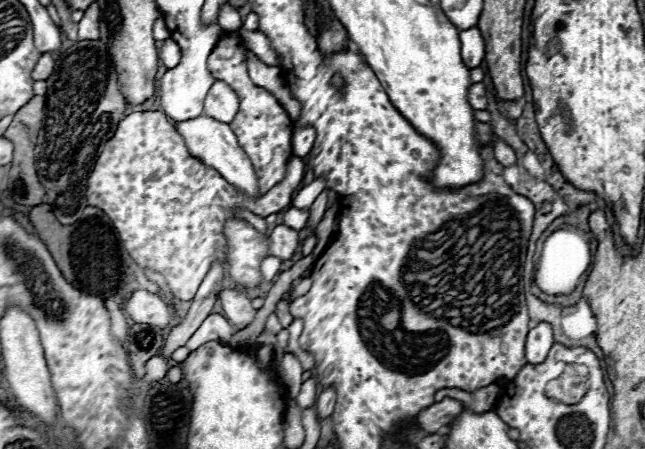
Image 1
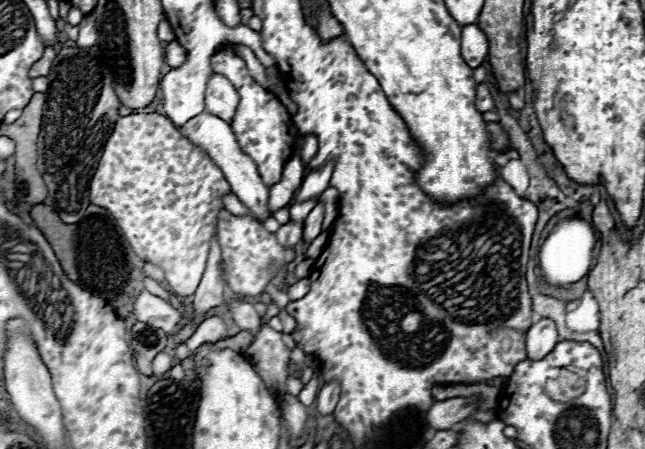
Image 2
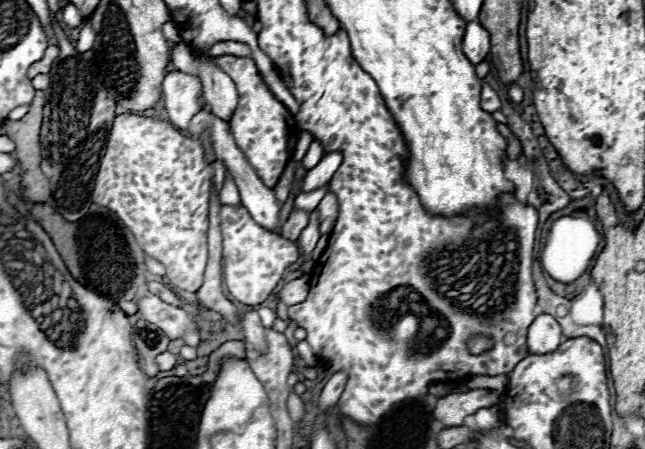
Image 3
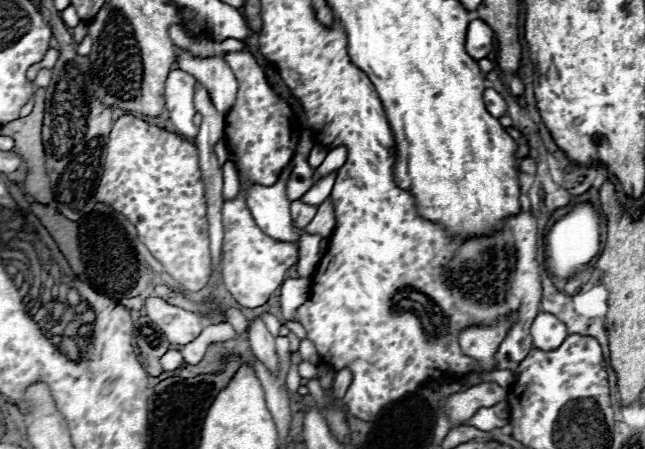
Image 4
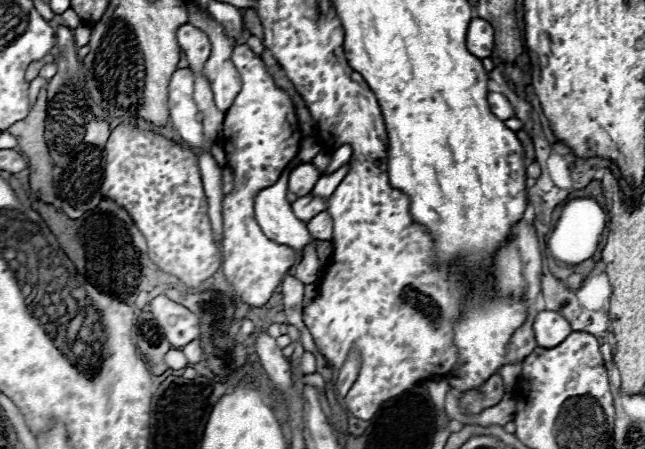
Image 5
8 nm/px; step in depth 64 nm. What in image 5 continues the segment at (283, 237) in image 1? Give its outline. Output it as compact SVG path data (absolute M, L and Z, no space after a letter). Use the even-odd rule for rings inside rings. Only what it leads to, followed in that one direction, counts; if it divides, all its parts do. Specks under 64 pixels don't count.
M302 196L298 200L292 202L292 212L296 214L296 218L300 218L302 222L310 222L318 212L322 212L326 208L326 200L324 198L312 198L312 196Z

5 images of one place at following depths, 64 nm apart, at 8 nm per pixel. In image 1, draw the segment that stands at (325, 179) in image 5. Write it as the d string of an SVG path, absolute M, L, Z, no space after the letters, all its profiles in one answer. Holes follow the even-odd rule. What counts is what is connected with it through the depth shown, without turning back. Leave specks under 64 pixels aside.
M288 208L284 212L284 226L292 228L292 230L302 230L306 226L308 220L308 210L298 210L298 208Z

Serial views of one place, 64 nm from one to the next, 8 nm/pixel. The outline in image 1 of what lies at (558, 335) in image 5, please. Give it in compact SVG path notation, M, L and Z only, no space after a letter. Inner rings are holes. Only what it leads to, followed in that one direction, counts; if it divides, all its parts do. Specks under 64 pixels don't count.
M538 324L528 332L526 338L526 362L528 364L542 364L554 344L552 326Z

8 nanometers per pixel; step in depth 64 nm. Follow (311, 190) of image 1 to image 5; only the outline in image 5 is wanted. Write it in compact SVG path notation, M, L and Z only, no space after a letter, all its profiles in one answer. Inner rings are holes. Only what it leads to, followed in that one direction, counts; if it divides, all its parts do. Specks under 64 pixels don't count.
M344 144L344 146L336 148L336 150L332 152L332 156L330 156L330 162L328 162L328 168L326 168L326 172L334 172L334 170L338 170L340 166L348 164L350 156L352 156L352 148L350 148L348 144Z

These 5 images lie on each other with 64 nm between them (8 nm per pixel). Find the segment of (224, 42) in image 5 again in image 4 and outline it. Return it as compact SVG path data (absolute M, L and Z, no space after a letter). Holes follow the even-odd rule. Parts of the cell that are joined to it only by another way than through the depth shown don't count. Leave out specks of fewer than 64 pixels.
M182 50L178 54L176 62L178 62L180 70L192 74L200 84L204 84L214 108L222 116L226 116L228 110L236 102L238 82L234 78L232 70L228 68L228 64L224 62L224 54L212 56L212 58L196 58L188 50Z

